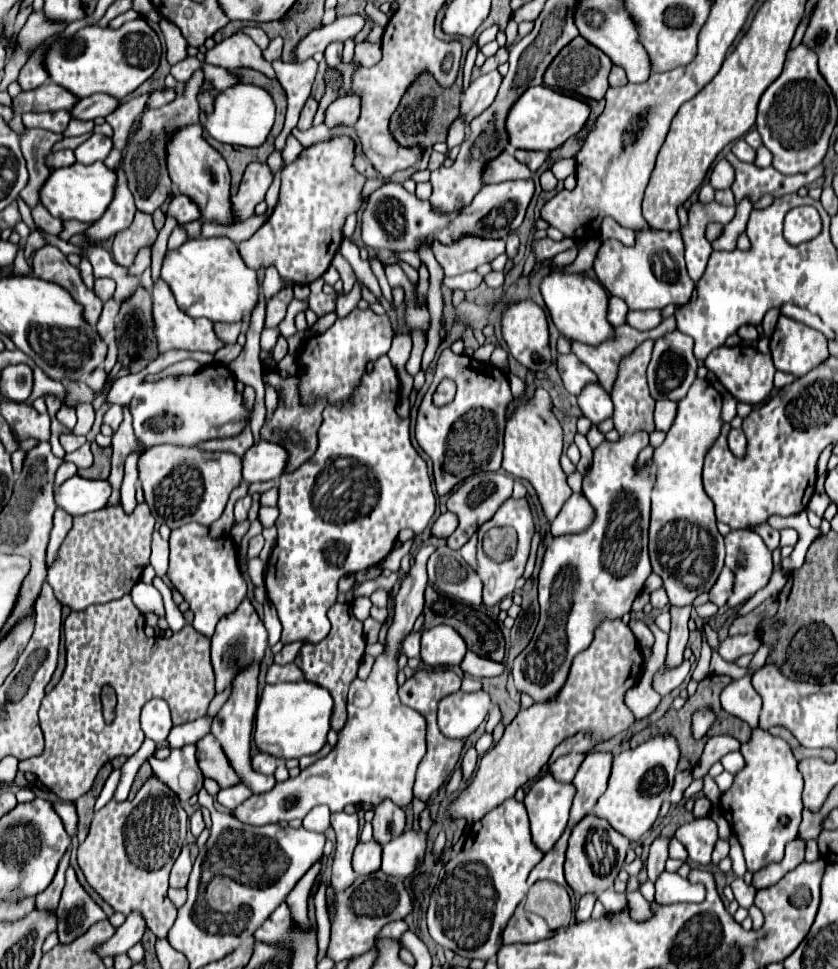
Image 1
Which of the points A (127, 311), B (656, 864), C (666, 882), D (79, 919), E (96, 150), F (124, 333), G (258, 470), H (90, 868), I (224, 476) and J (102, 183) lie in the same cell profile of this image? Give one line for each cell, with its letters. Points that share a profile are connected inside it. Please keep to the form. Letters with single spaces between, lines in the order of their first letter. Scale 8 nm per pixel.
A F
B
C
D
E
G
H
I
J

